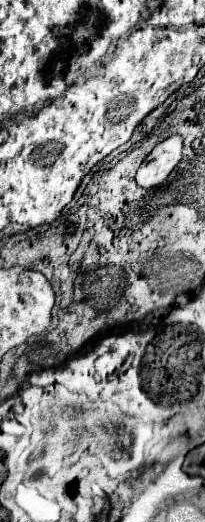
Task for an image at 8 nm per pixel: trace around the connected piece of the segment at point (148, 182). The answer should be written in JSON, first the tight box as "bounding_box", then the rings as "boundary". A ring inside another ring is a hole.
{"bounding_box":[136,134,182,190],"boundary":[[[174,134],[160,142],[142,162],[136,174],[138,186],[150,190],[160,186],[182,160],[182,136]]]}

